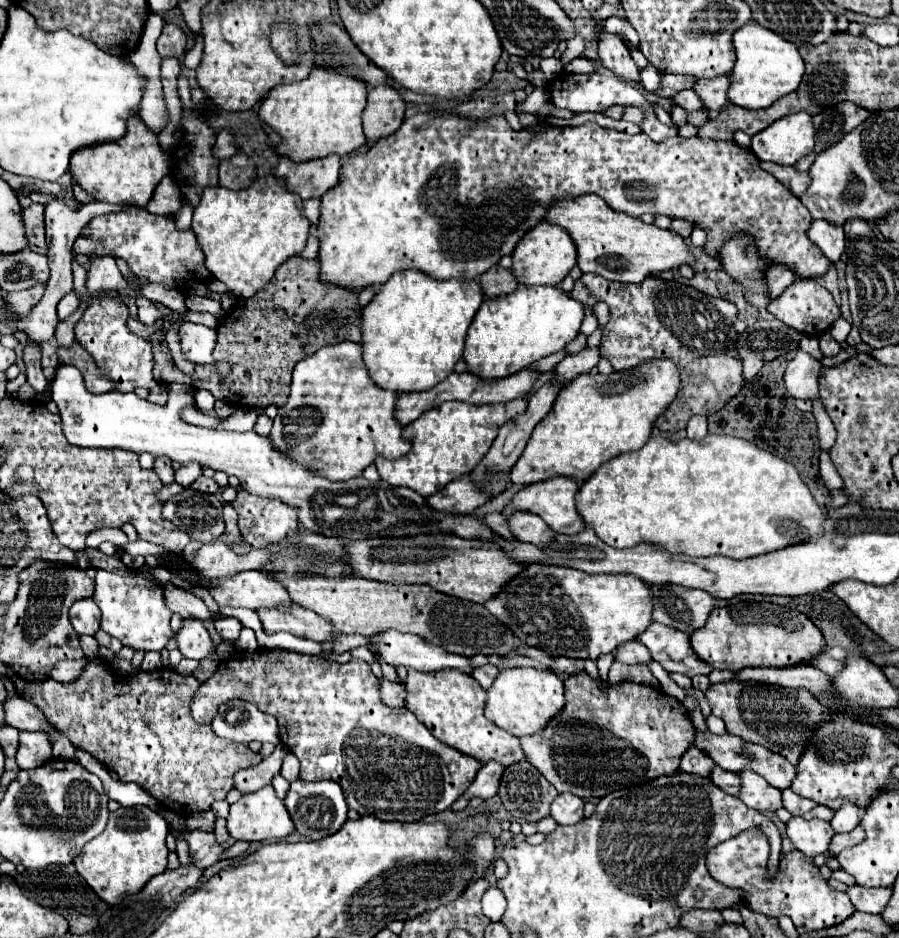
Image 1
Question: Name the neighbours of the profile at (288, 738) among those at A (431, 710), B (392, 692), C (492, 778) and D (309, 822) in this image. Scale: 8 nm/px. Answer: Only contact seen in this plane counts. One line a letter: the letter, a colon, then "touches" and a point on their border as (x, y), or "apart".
A: touches (439, 739)
B: touches (382, 700)
C: touches (467, 787)
D: touches (331, 780)

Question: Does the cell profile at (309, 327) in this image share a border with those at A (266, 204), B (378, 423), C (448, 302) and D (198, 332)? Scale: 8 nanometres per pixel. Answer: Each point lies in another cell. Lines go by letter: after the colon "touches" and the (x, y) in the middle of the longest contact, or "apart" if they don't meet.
A: touches (270, 280)
B: touches (311, 355)
C: touches (360, 326)
D: touches (217, 360)

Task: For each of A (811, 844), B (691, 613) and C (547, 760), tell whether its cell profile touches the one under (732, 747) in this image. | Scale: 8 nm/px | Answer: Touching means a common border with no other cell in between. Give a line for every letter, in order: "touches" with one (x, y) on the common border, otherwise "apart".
A: apart
B: apart
C: touches (692, 736)

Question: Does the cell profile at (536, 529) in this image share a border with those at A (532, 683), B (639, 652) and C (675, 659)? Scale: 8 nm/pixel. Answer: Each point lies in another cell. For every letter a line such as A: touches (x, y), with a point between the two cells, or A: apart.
A: apart
B: apart
C: apart

